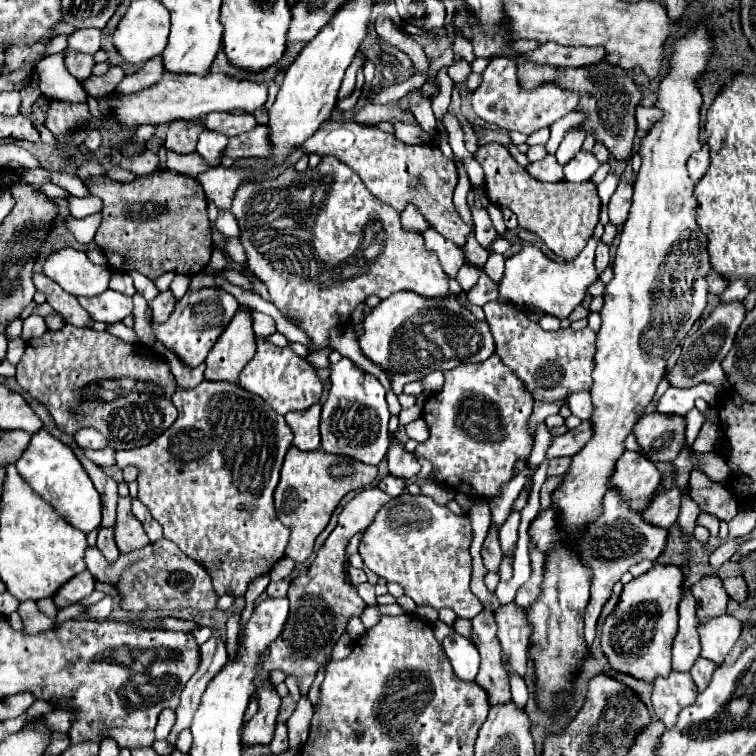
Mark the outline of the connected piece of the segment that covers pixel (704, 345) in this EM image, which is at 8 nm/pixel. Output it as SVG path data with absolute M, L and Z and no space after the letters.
M732 302L732 304L720 304L710 318L706 318L696 332L692 332L690 336L686 336L684 344L682 344L682 356L678 358L678 362L668 370L668 382L676 388L692 388L700 382L708 382L712 386L716 386L718 390L728 388L728 380L726 374L722 370L722 360L726 358L728 350L732 348L734 336L744 320L744 304L742 302Z

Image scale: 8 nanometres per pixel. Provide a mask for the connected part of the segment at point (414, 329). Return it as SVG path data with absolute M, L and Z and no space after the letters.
M396 292L382 300L364 318L358 342L362 354L388 374L394 394L402 394L404 384L422 380L434 370L446 372L458 364L484 362L494 354L494 340L488 324L478 322L458 304L456 296L434 302L414 292Z

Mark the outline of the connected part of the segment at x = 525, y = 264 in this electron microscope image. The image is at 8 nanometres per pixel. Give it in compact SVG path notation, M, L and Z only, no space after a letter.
M592 236L578 258L568 262L568 266L564 266L564 262L550 260L534 244L526 244L516 256L506 260L504 278L498 286L500 298L508 300L518 310L524 310L526 306L540 306L550 316L556 316L560 320L568 318L568 314L584 300L586 288L598 278L598 272L594 268L594 250L598 242L600 240Z

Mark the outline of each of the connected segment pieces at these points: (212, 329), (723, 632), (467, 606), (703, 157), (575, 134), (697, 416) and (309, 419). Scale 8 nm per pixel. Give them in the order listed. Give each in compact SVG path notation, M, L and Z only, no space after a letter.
M206 288L198 292L186 292L186 296L176 302L172 316L164 324L152 324L152 326L158 340L170 352L174 352L186 366L196 368L206 360L210 348L216 344L226 324L234 318L236 310L238 310L238 302L228 292L220 288Z
M724 614L724 616L702 622L698 626L698 632L700 632L700 642L702 642L702 656L720 666L726 654L736 644L742 632L742 626L736 618Z
M400 494L392 498L372 524L364 530L360 540L360 556L364 566L386 582L396 582L404 588L418 606L452 608L458 618L472 618L482 612L482 602L470 592L470 558L472 526L468 516L454 514L446 506L436 504L428 496Z
M702 144L702 148L700 148L700 152L694 152L690 158L688 158L688 174L690 174L690 178L694 180L694 182L698 182L702 176L704 176L704 172L708 170L708 166L710 166L710 156L708 156L708 144Z
M570 128L570 130L566 132L566 136L564 136L564 140L562 140L558 152L556 152L556 160L558 160L562 166L568 164L568 162L580 152L582 142L584 142L584 132L578 130L578 128Z
M692 408L692 412L688 412L688 416L686 416L686 436L688 436L686 440L688 440L688 444L694 444L694 438L698 436L702 422L704 422L704 416L698 412L698 408Z
M314 404L304 412L288 412L286 422L294 434L292 446L304 452L320 448L320 404Z

